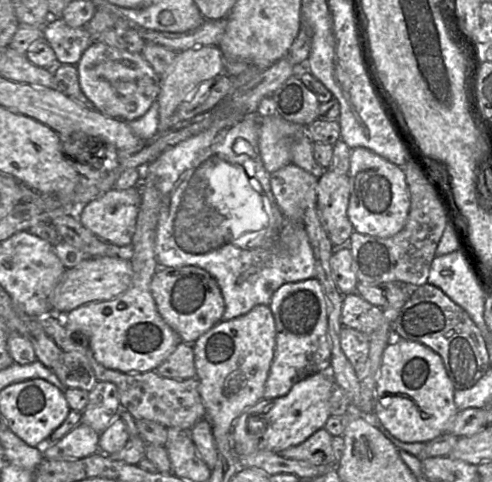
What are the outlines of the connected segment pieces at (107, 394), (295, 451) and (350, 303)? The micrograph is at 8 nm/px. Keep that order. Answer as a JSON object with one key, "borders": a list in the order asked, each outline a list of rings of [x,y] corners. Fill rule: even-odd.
{"borders":[[[[97,381],[89,392],[88,402],[81,415],[81,423],[98,434],[104,432],[121,410],[119,394],[115,384]]],[[[323,427],[313,433],[303,443],[285,449],[279,455],[297,461],[305,461],[313,465],[333,464],[336,461],[331,439],[331,434]]],[[[357,292],[343,296],[341,323],[370,336],[382,323],[382,309],[368,303]]]]}

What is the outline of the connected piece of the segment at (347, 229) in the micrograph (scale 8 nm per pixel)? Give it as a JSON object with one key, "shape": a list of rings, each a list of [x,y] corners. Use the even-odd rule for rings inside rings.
{"shape":[[[325,169],[318,178],[316,209],[333,246],[344,244],[354,232],[347,216],[349,198],[348,174],[338,174],[331,169]]]}

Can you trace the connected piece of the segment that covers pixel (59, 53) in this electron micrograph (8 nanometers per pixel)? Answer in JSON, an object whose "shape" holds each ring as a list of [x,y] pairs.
{"shape":[[[62,17],[49,19],[43,26],[42,38],[54,50],[58,64],[76,65],[93,43],[85,27],[70,27]]]}

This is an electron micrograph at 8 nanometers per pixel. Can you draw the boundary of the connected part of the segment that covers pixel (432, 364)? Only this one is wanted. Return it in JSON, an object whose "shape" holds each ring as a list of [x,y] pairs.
{"shape":[[[394,337],[382,354],[375,386],[374,413],[398,440],[426,443],[446,433],[450,421],[457,414],[455,390],[436,352],[421,343]]]}

